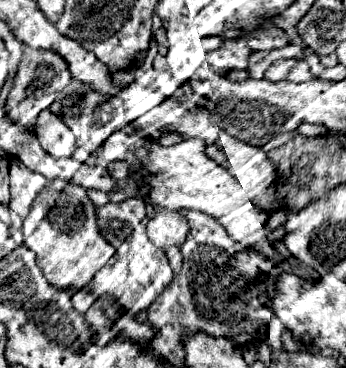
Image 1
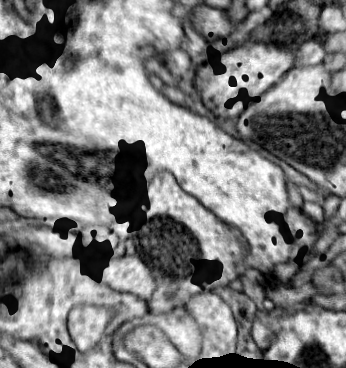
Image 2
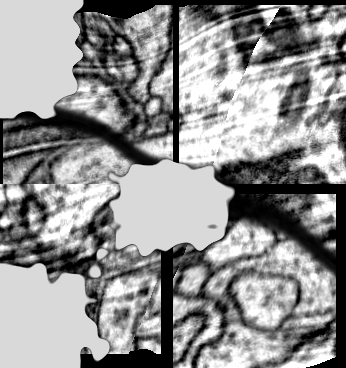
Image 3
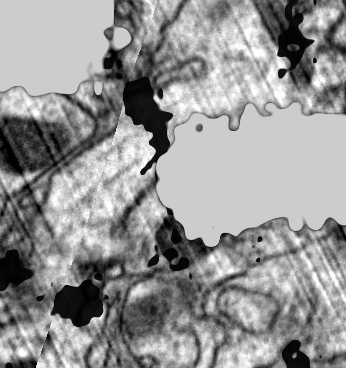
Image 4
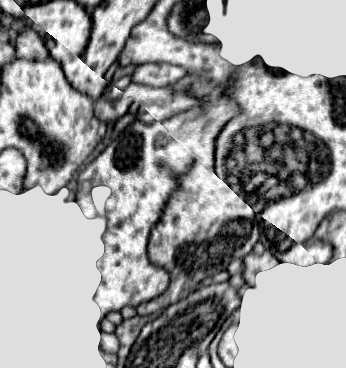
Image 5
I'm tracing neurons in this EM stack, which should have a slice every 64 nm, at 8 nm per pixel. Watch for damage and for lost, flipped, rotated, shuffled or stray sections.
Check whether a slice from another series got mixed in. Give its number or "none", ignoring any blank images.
1

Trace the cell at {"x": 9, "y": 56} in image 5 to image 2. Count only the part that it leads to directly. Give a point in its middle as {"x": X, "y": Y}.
{"x": 333, "y": 62}

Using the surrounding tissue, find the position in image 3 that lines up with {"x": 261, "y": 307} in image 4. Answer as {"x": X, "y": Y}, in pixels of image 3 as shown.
{"x": 271, "y": 300}

